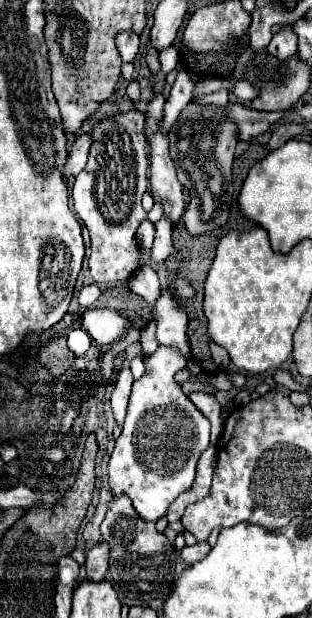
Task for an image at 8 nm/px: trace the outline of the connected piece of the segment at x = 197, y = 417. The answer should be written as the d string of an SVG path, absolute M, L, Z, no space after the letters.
M159 345L157 351L145 359L145 375L133 383L129 409L125 417L125 427L121 437L115 443L113 455L109 459L109 491L113 495L125 495L131 499L135 511L145 521L157 521L165 515L167 507L177 499L179 493L187 491L195 481L195 465L199 455L209 447L209 419L189 401L189 397L181 391L179 383L175 383L175 373L187 367L187 359L177 353L177 349Z

